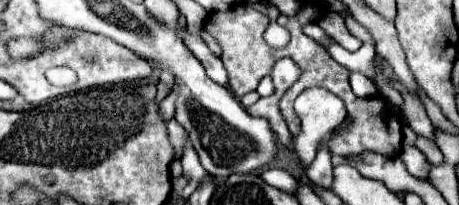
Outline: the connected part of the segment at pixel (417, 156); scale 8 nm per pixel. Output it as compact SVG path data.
M403 146L401 150L401 160L405 162L407 170L419 178L419 180L429 180L429 170L431 170L431 164L429 160L425 158L425 154L415 148L415 146Z

